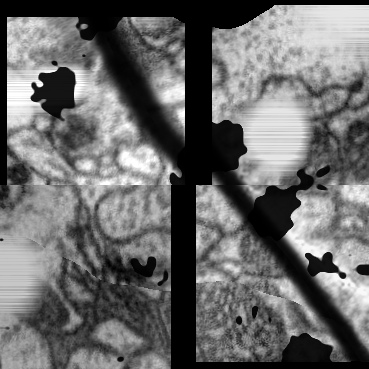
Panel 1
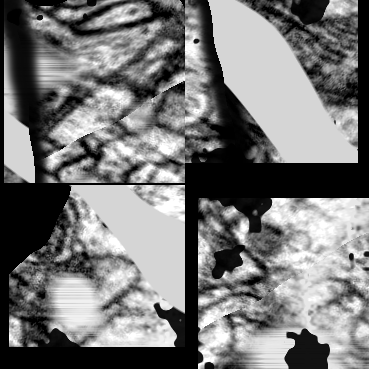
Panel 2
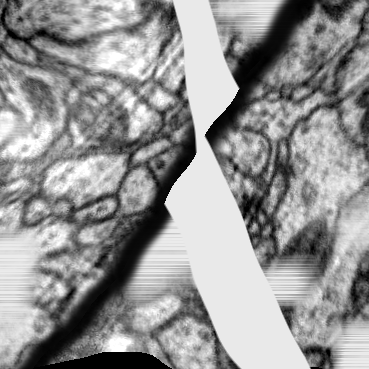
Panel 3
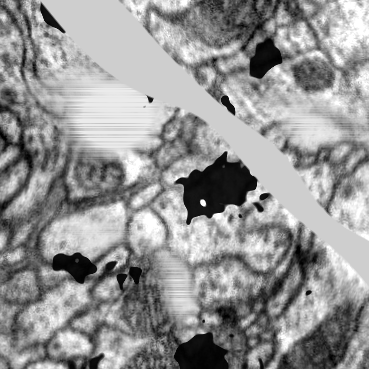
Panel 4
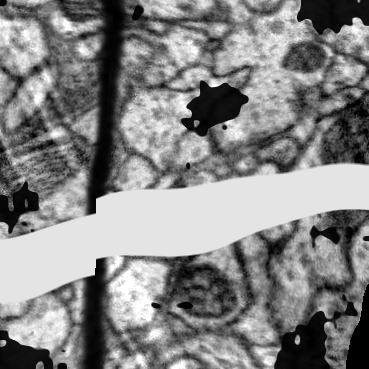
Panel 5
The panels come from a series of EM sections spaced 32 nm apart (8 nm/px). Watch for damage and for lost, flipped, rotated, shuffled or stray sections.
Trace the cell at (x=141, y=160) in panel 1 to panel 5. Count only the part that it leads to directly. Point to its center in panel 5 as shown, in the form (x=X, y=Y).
(x=192, y=77)

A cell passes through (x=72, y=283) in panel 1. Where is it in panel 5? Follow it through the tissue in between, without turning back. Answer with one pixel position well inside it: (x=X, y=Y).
(x=86, y=48)

